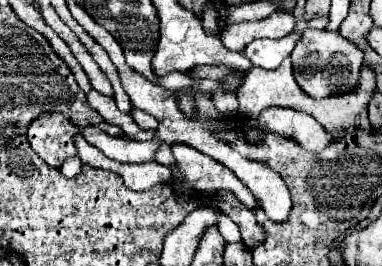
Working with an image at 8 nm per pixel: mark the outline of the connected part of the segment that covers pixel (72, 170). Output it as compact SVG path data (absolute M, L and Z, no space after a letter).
M77 156L67 158L67 160L63 162L63 166L61 166L61 172L63 172L63 176L67 176L67 178L75 178L75 176L79 174L79 170L81 170L81 160L79 160Z

